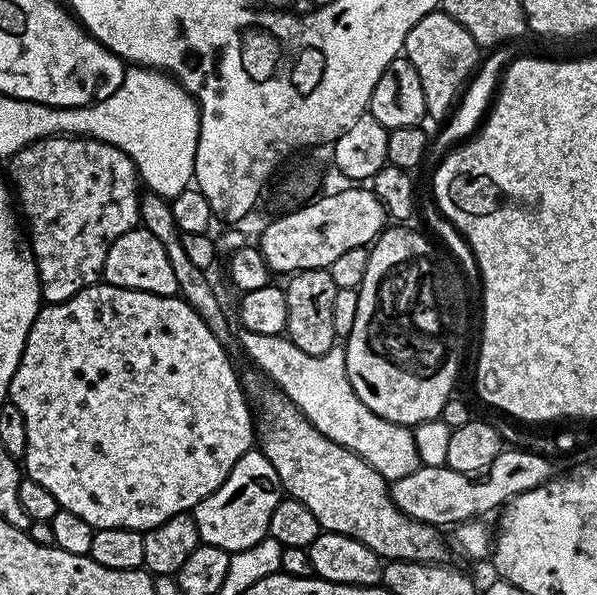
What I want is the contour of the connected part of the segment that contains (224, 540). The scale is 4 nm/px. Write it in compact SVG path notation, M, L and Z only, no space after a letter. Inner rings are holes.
M250 450L234 462L228 477L194 509L201 541L227 552L241 552L268 535L270 514L282 499L280 479L274 466L259 450Z

